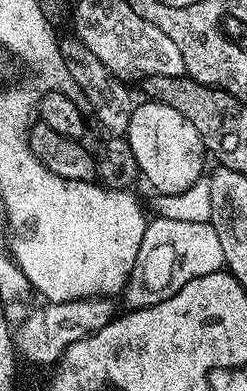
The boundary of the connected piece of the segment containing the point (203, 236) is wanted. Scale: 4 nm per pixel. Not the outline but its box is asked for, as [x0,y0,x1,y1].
[121,216,223,310]

